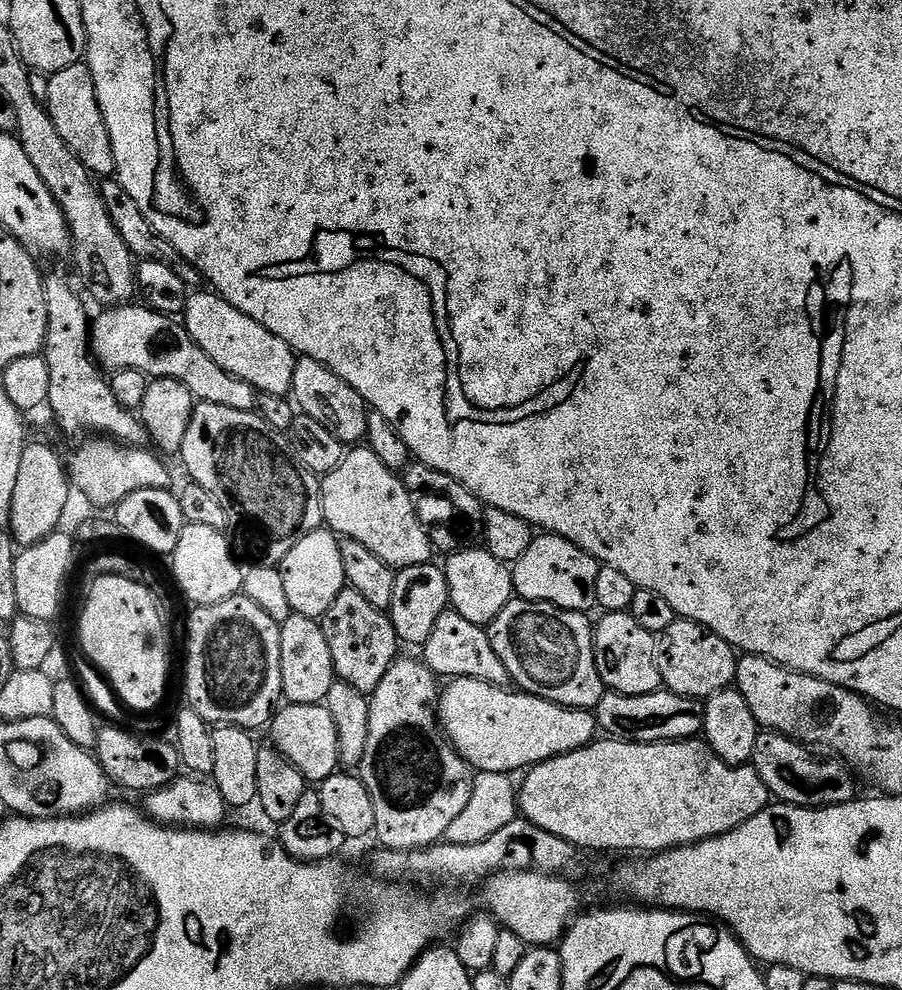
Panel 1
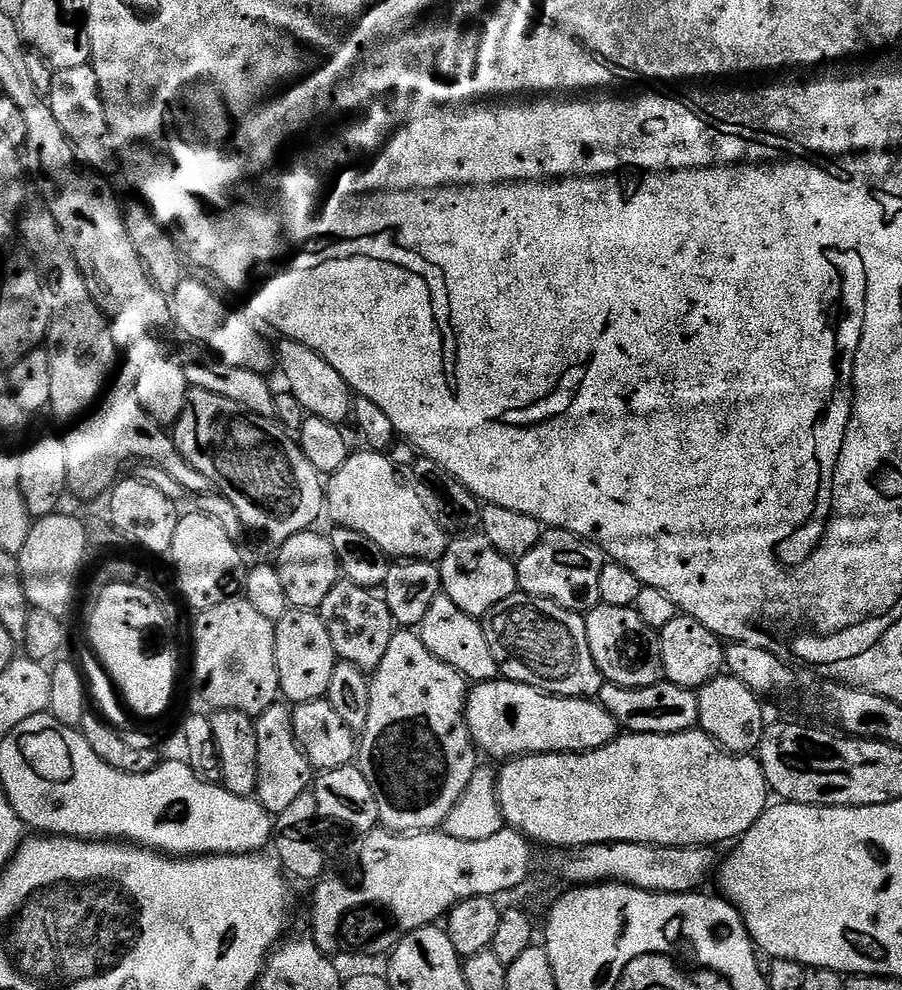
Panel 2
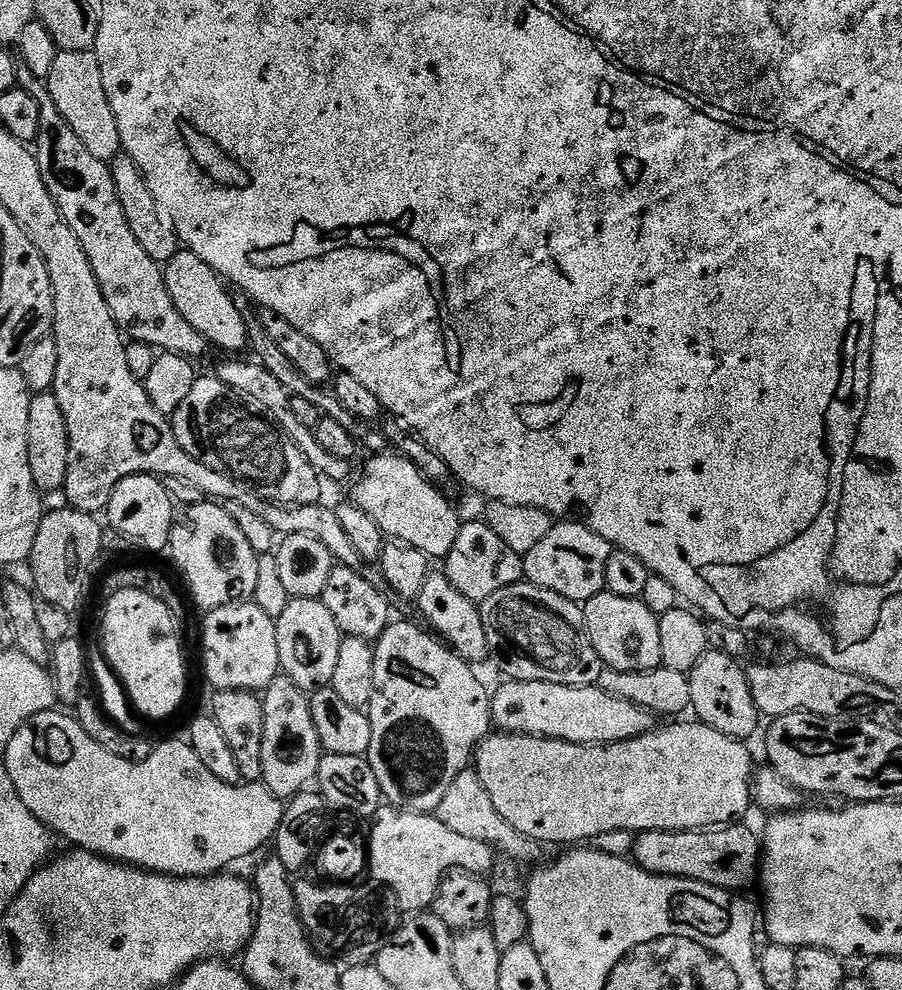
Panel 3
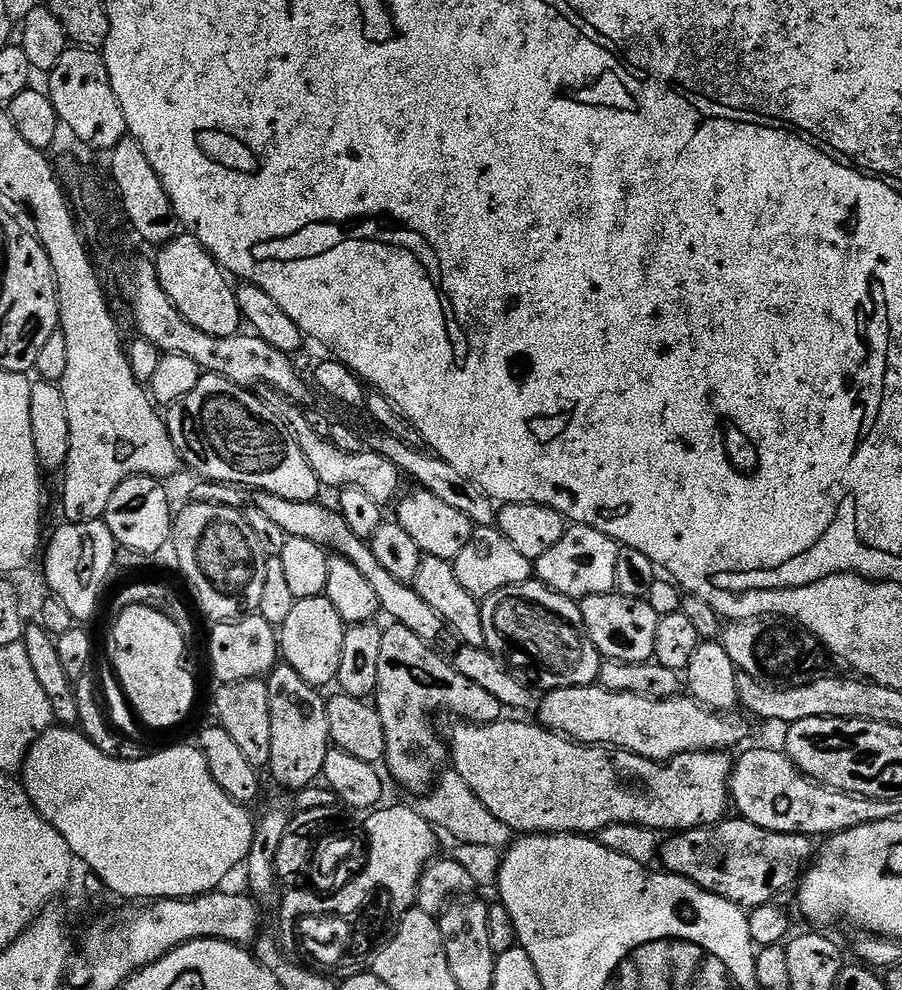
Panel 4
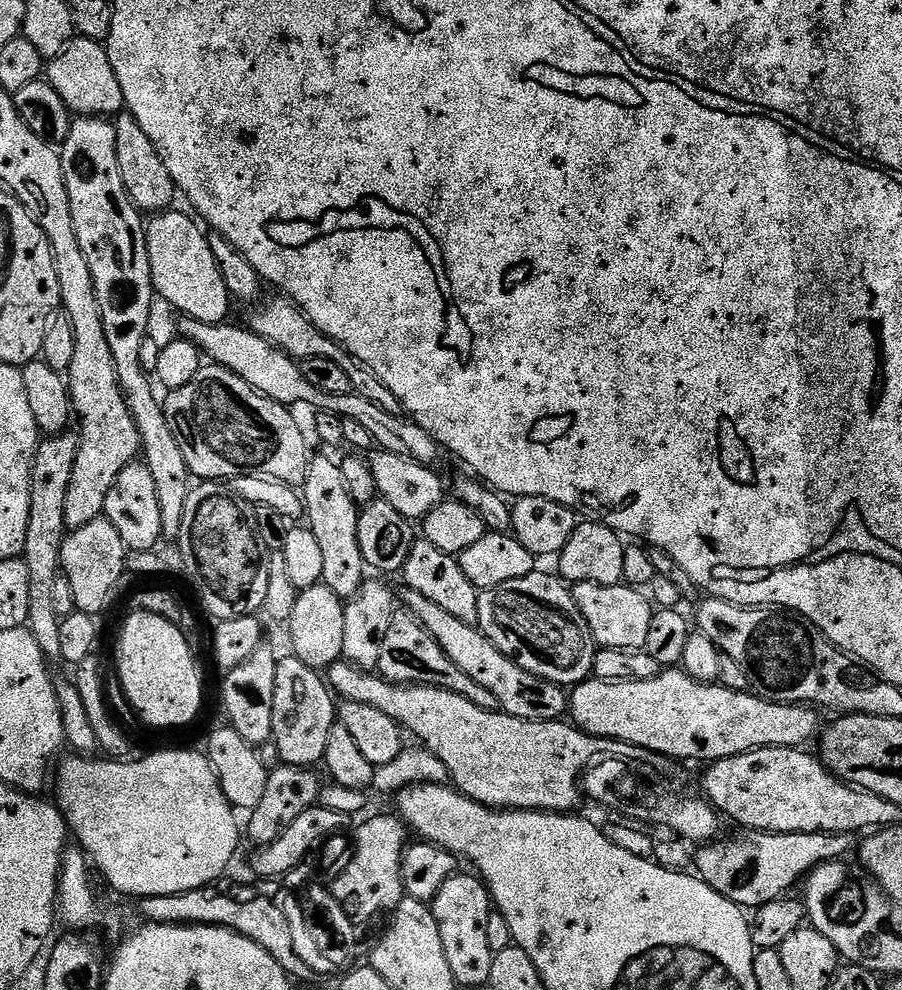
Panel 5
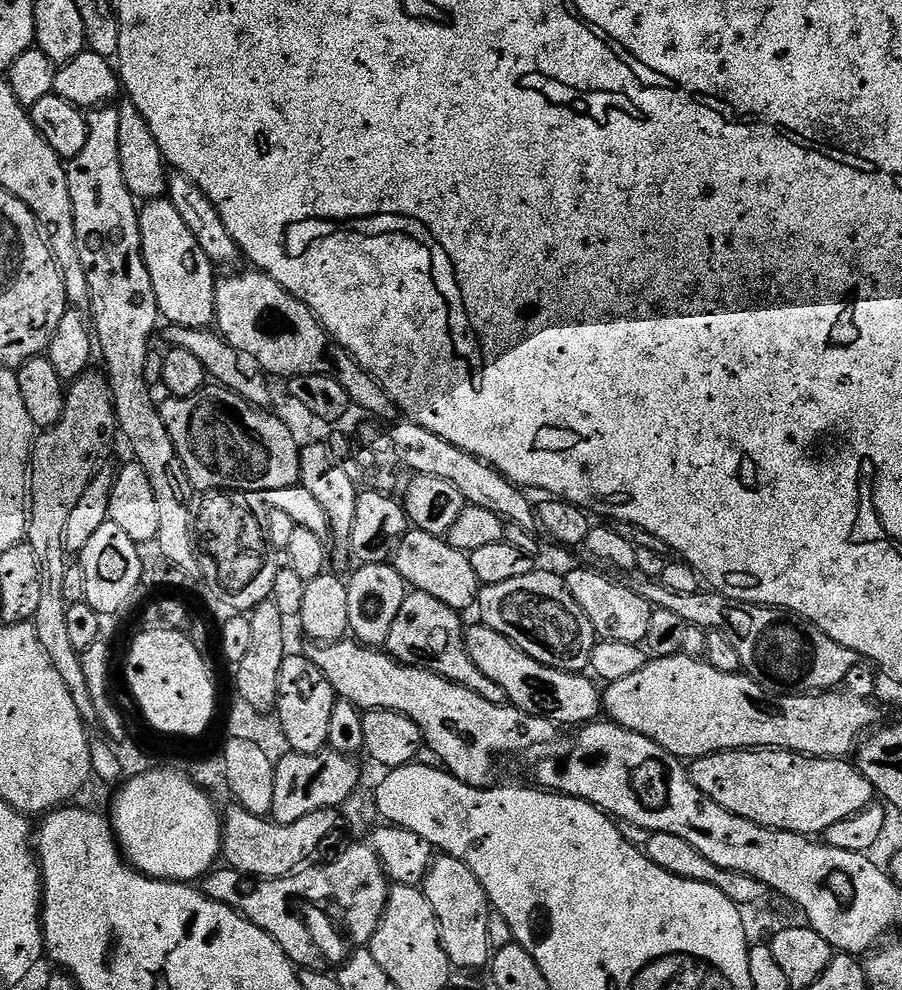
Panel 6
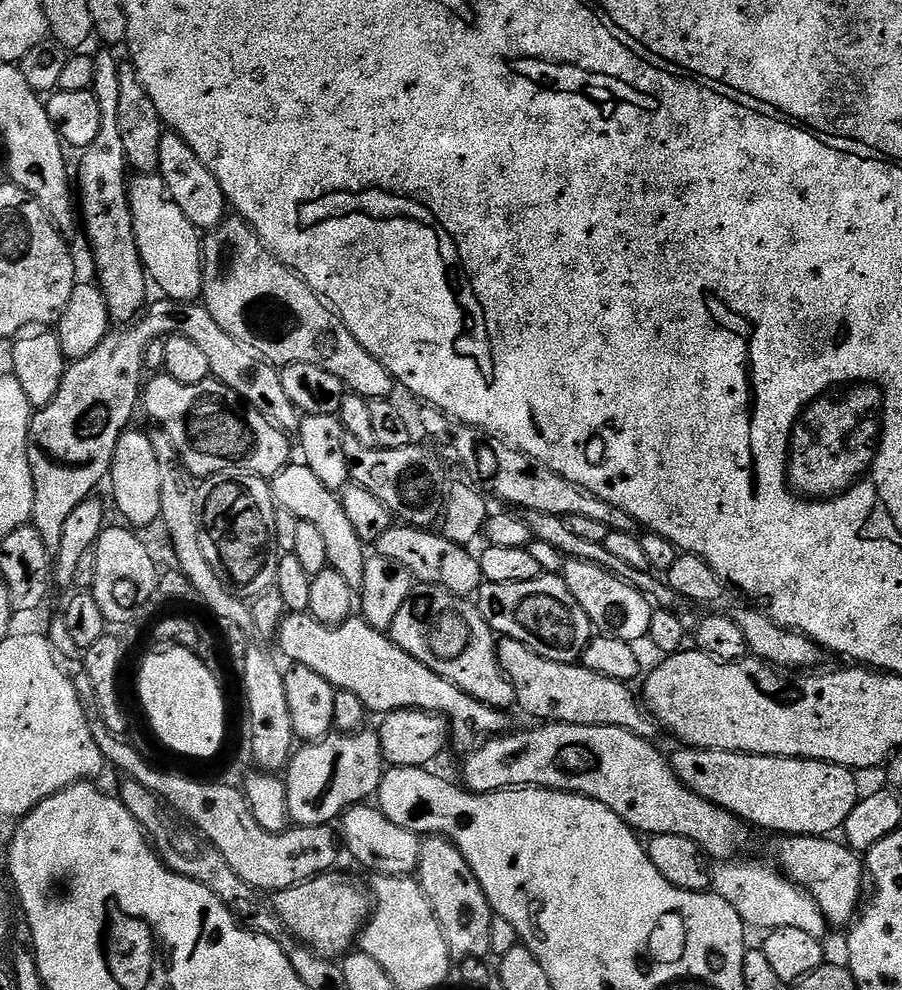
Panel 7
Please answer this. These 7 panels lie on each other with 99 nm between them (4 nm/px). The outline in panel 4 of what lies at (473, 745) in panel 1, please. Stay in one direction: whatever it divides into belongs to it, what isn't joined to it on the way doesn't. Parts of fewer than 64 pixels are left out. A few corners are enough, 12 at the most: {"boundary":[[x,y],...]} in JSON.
{"boundary":[[587,684],[543,693],[539,723],[667,762],[732,750],[743,715],[687,695]]}

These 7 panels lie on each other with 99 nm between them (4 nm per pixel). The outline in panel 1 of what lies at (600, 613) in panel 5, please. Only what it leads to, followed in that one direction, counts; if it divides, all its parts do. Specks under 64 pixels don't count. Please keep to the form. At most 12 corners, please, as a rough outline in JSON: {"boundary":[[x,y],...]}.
{"boundary":[[631,611],[595,621],[605,689],[661,691],[656,636]]}

